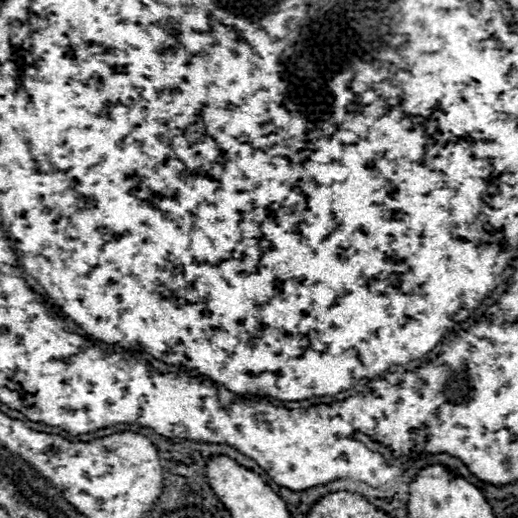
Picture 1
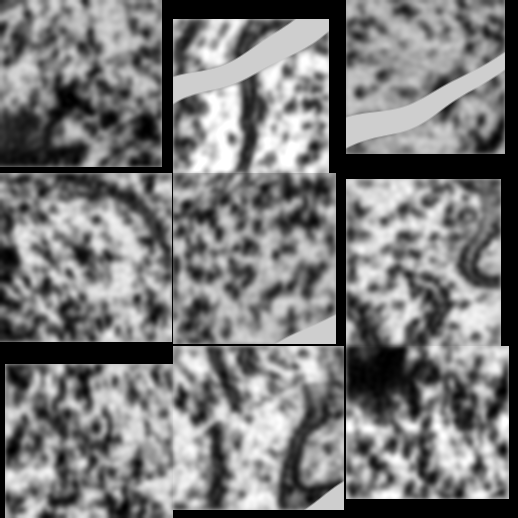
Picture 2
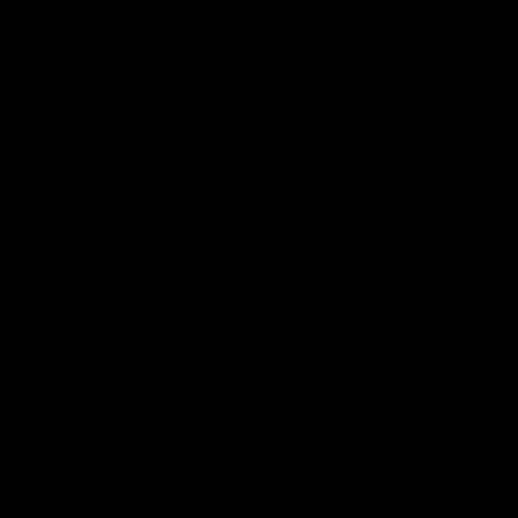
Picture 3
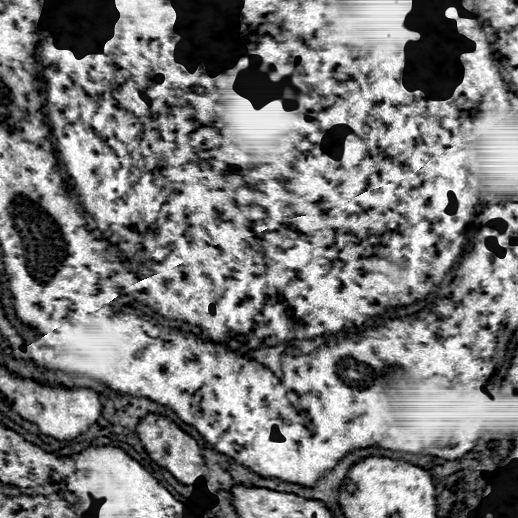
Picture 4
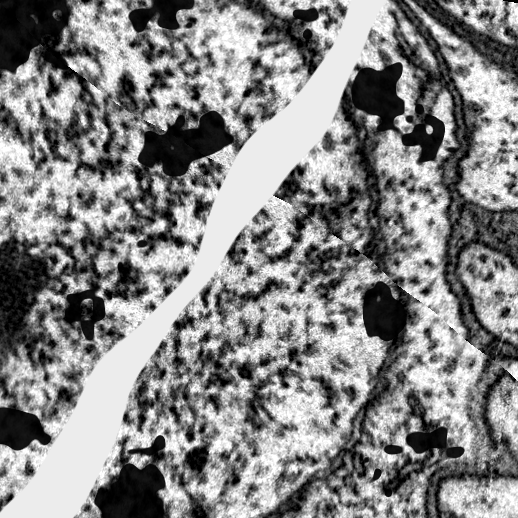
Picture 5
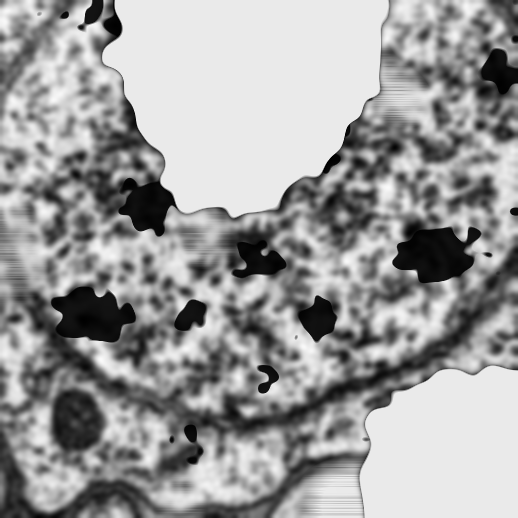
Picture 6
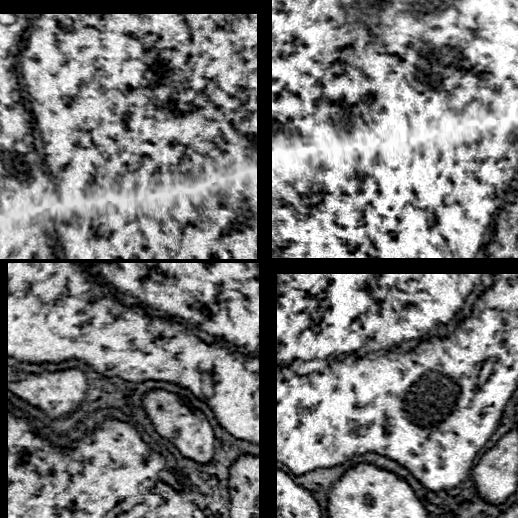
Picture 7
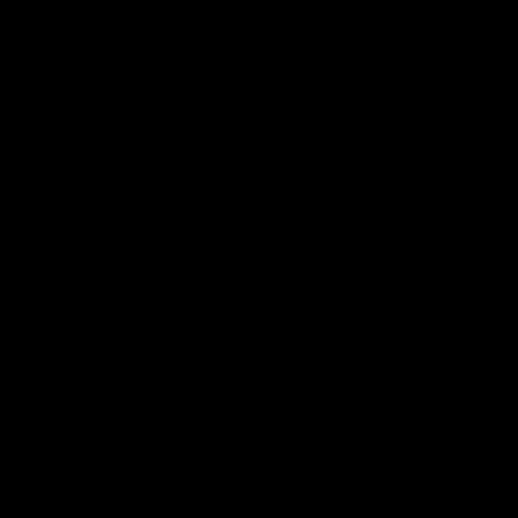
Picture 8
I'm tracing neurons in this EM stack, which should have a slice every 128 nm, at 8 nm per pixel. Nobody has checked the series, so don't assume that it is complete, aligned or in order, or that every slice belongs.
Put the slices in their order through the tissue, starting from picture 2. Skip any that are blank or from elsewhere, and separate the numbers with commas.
2, 5, 1, 6, 7, 4

